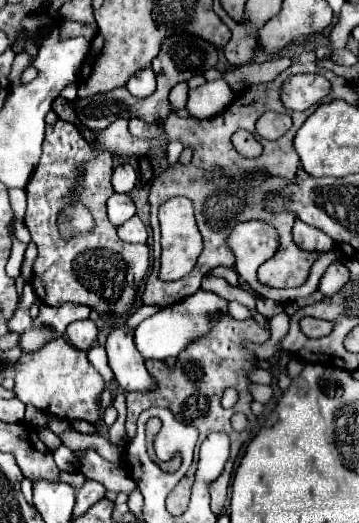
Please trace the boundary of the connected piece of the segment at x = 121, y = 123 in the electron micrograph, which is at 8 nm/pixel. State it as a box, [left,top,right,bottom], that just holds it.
[93,119,167,157]

